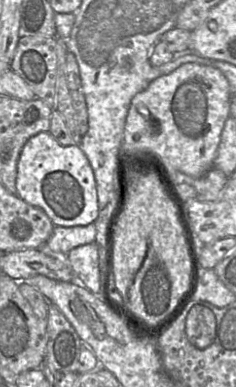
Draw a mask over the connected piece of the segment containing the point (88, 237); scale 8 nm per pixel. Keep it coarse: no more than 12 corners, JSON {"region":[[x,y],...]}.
{"region":[[94,223],[55,227],[43,245],[67,254],[95,242]]}

